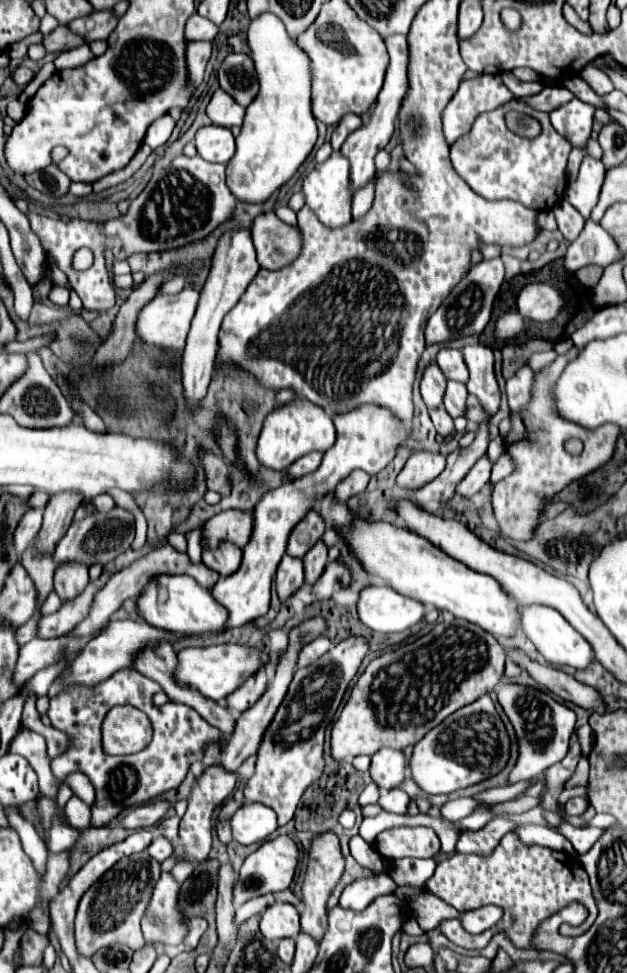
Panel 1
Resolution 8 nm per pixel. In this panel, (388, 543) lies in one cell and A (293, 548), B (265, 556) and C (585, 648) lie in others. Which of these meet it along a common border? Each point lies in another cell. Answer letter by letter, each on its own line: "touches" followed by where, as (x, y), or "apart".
A: touches (322, 517)
B: touches (325, 495)
C: touches (520, 619)

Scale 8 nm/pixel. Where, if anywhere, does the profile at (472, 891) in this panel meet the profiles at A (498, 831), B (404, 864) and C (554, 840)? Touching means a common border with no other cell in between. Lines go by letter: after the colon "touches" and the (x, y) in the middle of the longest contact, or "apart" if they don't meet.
A: touches (490, 854)
B: touches (432, 874)
C: touches (540, 845)

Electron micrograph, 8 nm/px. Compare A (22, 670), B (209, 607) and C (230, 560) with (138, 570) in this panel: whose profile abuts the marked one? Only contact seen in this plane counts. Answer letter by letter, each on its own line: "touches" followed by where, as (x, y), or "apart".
A: touches (76, 638)
B: touches (174, 574)
C: touches (211, 569)

